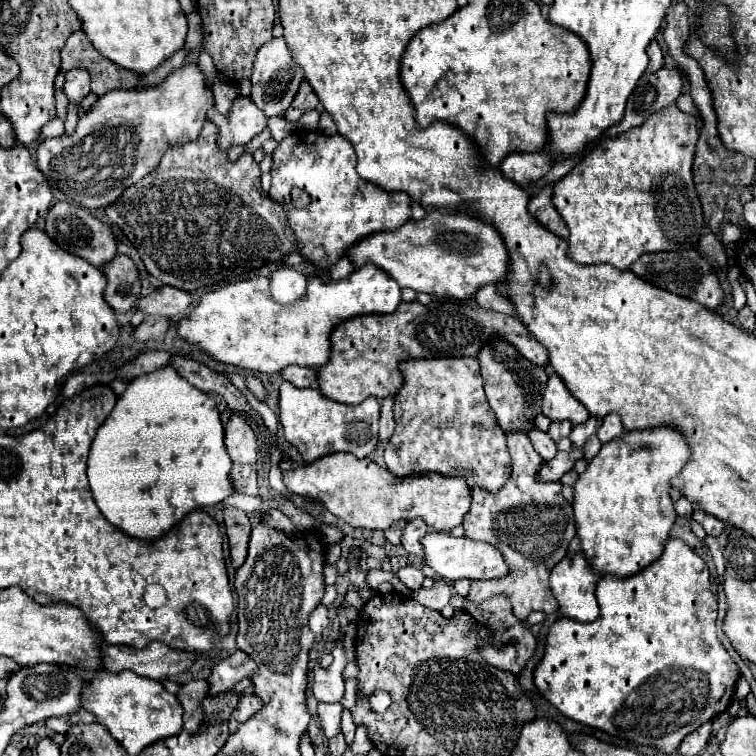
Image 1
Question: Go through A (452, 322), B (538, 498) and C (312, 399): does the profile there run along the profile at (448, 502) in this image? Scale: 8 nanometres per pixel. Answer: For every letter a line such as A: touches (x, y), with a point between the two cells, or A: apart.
A: apart
B: touches (470, 506)
C: touches (338, 452)

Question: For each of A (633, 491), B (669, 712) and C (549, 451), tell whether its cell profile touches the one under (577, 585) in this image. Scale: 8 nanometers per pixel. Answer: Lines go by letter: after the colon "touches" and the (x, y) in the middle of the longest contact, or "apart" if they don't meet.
A: touches (590, 564)
B: touches (596, 602)
C: apart

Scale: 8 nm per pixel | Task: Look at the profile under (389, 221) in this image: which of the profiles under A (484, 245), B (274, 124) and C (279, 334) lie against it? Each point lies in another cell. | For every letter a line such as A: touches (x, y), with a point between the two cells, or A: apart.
A: touches (376, 233)
B: touches (287, 136)
C: touches (320, 278)

